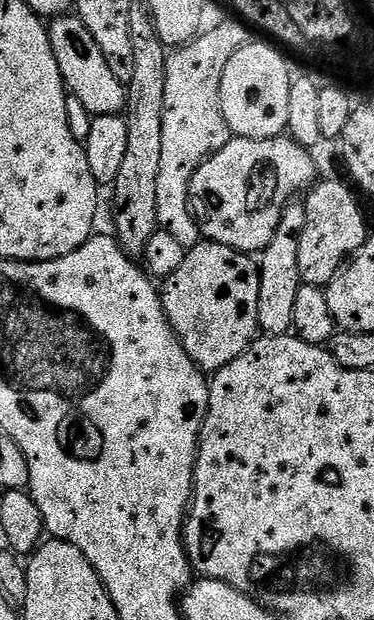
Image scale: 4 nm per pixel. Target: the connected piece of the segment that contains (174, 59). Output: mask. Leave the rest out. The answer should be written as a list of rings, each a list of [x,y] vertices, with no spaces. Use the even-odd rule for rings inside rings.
[[[242,21],[223,22],[220,26],[204,29],[198,38],[188,42],[186,46],[172,49],[167,55],[165,68],[165,112],[161,120],[161,173],[157,175],[157,220],[158,229],[170,232],[185,247],[193,247],[201,240],[199,226],[191,213],[191,197],[189,188],[197,168],[205,164],[233,135],[225,112],[221,112],[221,76],[225,73],[225,64],[249,41],[248,27]]]

